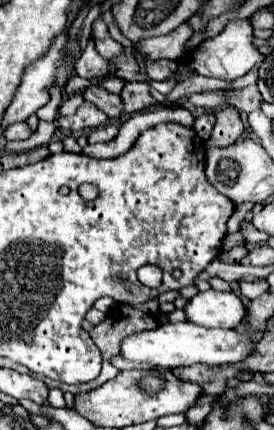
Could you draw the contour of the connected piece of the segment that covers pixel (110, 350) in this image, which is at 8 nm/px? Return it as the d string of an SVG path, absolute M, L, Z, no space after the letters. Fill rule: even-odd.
M118 304L118 306L114 308L114 312L112 312L110 316L106 316L106 320L104 320L102 324L98 324L98 326L94 326L94 328L90 330L90 338L96 342L96 346L98 346L98 348L100 348L100 352L102 352L102 372L100 372L100 376L98 376L96 380L92 380L92 382L88 382L88 384L78 384L78 386L60 384L60 382L54 382L54 380L50 380L50 378L46 378L46 376L40 376L40 380L42 380L42 382L46 382L46 386L48 386L48 388L60 388L62 392L66 392L66 390L68 390L68 392L72 392L72 394L90 392L90 390L94 390L94 388L102 386L104 382L112 380L112 378L118 374L118 370L116 370L116 368L114 368L114 364L112 364L112 358L120 354L120 342L122 342L124 338L128 338L128 336L136 334L136 332L154 330L154 328L158 328L158 320L156 320L154 316L150 316L150 314L144 314L144 312L136 310L132 304Z

